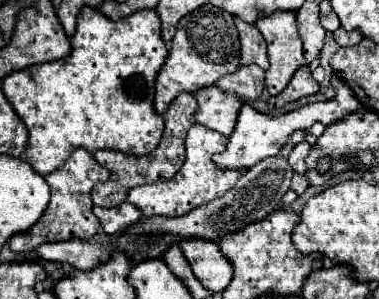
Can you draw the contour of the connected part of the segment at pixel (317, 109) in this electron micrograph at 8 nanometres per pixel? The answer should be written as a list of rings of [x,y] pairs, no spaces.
[[[334,80],[334,86],[336,86],[336,98],[334,100],[326,100],[326,102],[316,102],[316,104],[306,104],[298,110],[292,110],[288,114],[282,114],[282,116],[268,116],[268,114],[260,114],[256,112],[252,106],[244,104],[242,110],[240,110],[240,116],[238,116],[238,124],[236,124],[236,130],[234,134],[228,138],[228,146],[224,152],[220,154],[214,154],[212,160],[216,164],[216,168],[222,168],[222,170],[242,170],[242,168],[252,168],[256,162],[268,158],[268,156],[276,156],[284,144],[288,142],[288,138],[296,132],[296,130],[310,130],[310,126],[314,122],[320,122],[324,126],[330,126],[338,120],[344,120],[350,112],[356,112],[360,108],[360,102],[358,98],[354,96],[354,92],[340,84],[338,80]]]

